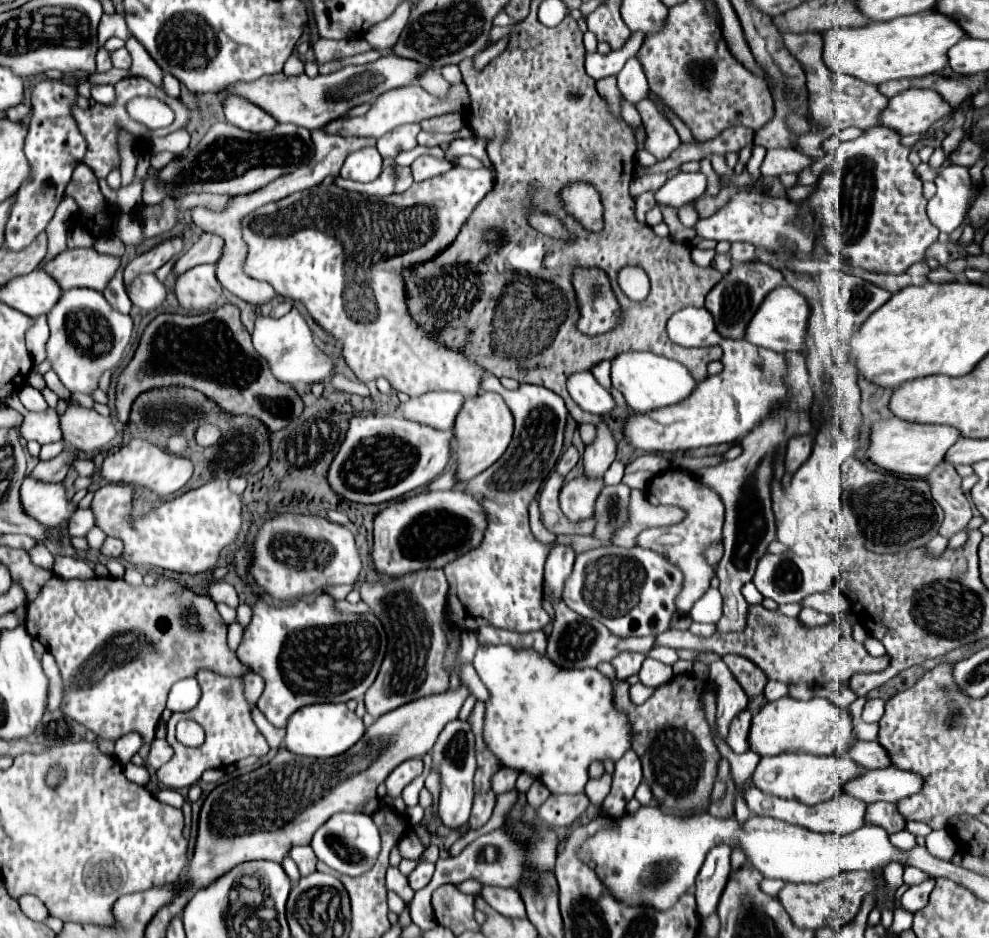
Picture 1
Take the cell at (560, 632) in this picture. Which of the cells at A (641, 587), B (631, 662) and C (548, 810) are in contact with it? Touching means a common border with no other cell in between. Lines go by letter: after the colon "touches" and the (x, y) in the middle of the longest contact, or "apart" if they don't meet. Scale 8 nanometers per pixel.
A: touches (605, 625)
B: touches (629, 650)
C: apart

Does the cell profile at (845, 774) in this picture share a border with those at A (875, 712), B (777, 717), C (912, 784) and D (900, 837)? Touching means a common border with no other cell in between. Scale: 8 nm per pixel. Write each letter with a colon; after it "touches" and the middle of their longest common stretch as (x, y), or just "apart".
A: apart
B: touches (805, 752)
C: touches (852, 779)
D: apart

